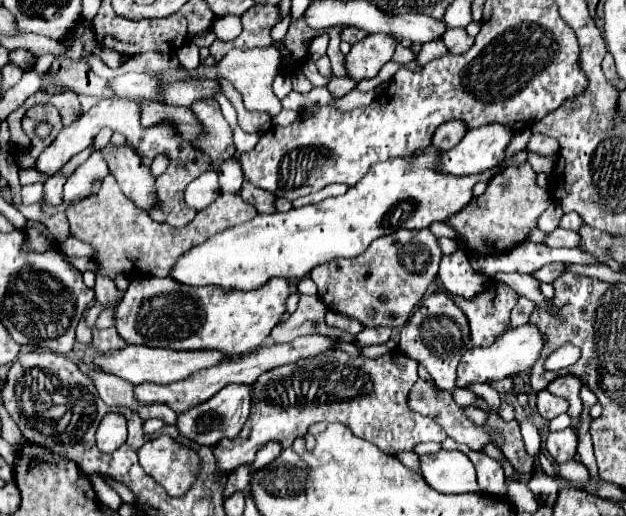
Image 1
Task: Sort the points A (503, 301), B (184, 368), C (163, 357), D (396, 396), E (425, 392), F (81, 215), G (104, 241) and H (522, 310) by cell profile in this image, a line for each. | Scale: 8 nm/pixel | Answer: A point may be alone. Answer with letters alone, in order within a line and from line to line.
A
B C
D
E
F G
H

